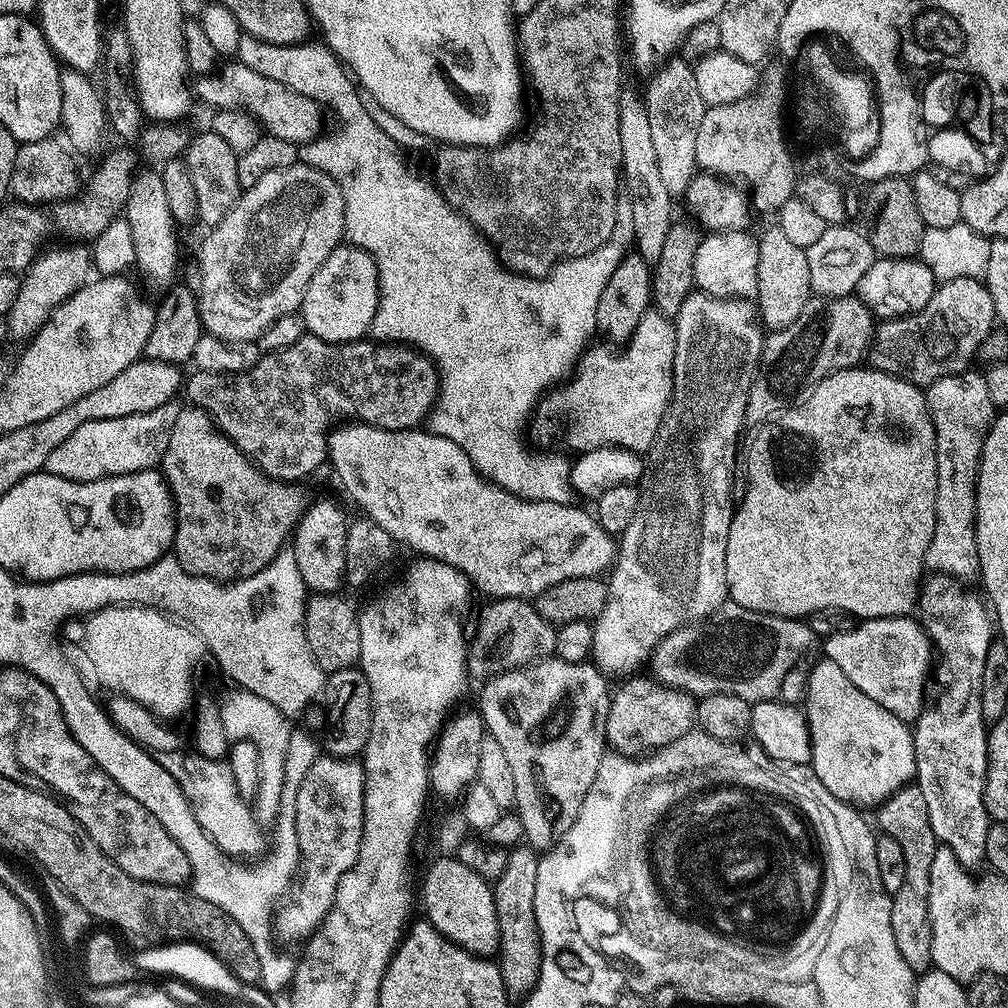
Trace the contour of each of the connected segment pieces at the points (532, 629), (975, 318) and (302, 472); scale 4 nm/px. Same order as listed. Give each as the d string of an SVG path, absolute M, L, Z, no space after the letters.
M493 599L480 612L476 633L471 633L468 647L468 674L473 681L487 682L494 676L515 668L525 668L537 660L547 660L555 653L556 628L542 619L535 603L528 600Z
M983 279L946 280L937 287L936 293L932 295L930 302L926 302L922 310L899 320L884 320L881 328L879 325L875 329L872 343L866 353L866 360L878 372L901 376L917 386L927 386L933 384L938 378L969 371L971 364L968 363L976 360L976 351L978 346L982 346L982 338L990 334L990 330L996 323L994 298L990 298L990 290Z
M306 334L294 342L294 346L286 346L286 350L269 352L261 355L260 360L253 368L245 372L202 372L193 371L193 376L186 380L186 392L193 405L198 408L204 408L216 421L220 431L226 433L257 467L260 467L268 476L275 477L276 480L286 480L289 482L303 481L303 476L308 476L311 472L316 472L320 467L325 467L328 460L328 439L334 426L341 422L359 422L369 424L382 430L391 432L402 432L405 430L416 430L425 423L431 413L438 395L438 373L436 365L424 355L423 352L417 352L415 348L409 348L406 344L393 344L391 342L376 342L365 338L362 340L351 340L348 344L335 344L326 342L322 338Z

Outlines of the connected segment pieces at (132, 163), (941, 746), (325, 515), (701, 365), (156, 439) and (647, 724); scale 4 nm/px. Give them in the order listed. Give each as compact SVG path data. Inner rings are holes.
M116 148L96 168L92 177L87 177L88 193L84 197L69 198L63 201L64 213L56 220L56 228L68 242L92 242L102 234L125 211L130 198L131 184L137 171L136 156L128 148Z
M941 576L929 578L932 579L923 583L918 608L924 611L922 624L938 651L939 659L940 656L944 659L938 666L944 693L933 706L931 703L925 707L914 722L914 783L926 797L926 810L930 813L930 826L934 826L937 841L954 850L965 867L975 868L985 863L986 830L990 823L988 807L984 804L989 729L982 718L980 687L986 650L994 639L994 620L985 601L980 601L972 592L966 592L959 581Z
M320 500L311 503L305 509L304 515L297 522L294 535L290 540L290 550L294 554L294 562L298 562L298 570L302 573L302 582L307 586L309 593L330 592L339 593L340 583L345 583L346 577L346 542L348 541L349 517L344 517L344 512L332 500Z
M694 290L686 298L686 302L682 302L682 306L675 314L674 323L676 326L676 345L674 346L672 403L669 404L666 414L662 418L662 426L654 438L652 447L646 453L646 471L642 477L642 483L639 485L638 510L634 514L634 522L630 522L630 526L626 526L626 530L619 533L616 558L606 580L608 601L602 610L602 614L596 617L594 621L594 646L592 647L591 659L596 667L609 677L628 678L639 673L643 669L640 667L643 664L645 667L651 661L652 654L656 651L657 646L670 633L679 628L684 628L688 624L707 621L709 617L719 612L729 599L728 583L726 582L726 538L730 534L730 522L734 511L732 471L736 468L736 443L740 440L740 428L745 427L744 415L746 414L748 391L752 389L752 380L760 366L760 351L764 348L766 336L758 323L757 305L751 299L712 296L709 292L699 290Z
M169 402L142 414L130 414L126 418L106 418L98 422L86 422L66 438L50 454L45 464L45 471L67 480L104 480L107 476L125 476L135 472L147 472L155 469L163 461L166 446L170 446L170 432L174 430L174 420L178 418L181 405Z
M644 674L637 675L635 678L625 679L621 684L624 685L617 692L615 689L611 693L612 701L610 702L608 721L606 722L606 730L608 731L607 743L611 747L612 744L616 747L613 749L620 750L623 744L628 748L636 748L639 746L640 740L660 740L656 742L677 740L685 736L687 732L693 731L698 703L697 697L691 696L680 688L668 688L667 685L655 678L647 680Z

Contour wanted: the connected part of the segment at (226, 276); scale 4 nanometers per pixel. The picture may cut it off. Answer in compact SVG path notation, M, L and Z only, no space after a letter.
M297 162L282 170L270 170L270 174L262 174L254 186L241 191L230 214L207 235L198 253L202 270L198 310L203 331L232 344L255 341L275 320L282 318L282 314L299 309L306 286L310 286L310 278L314 278L314 270L318 270L345 239L342 190L330 174L322 174L322 170L314 170L308 164Z

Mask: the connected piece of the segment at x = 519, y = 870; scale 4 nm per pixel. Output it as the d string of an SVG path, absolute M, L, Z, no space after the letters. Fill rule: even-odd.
M513 847L506 858L506 870L502 870L502 878L494 881L494 902L500 931L498 963L505 989L513 997L523 997L531 992L540 977L540 931L534 914L534 885L538 882L539 861L537 849Z

